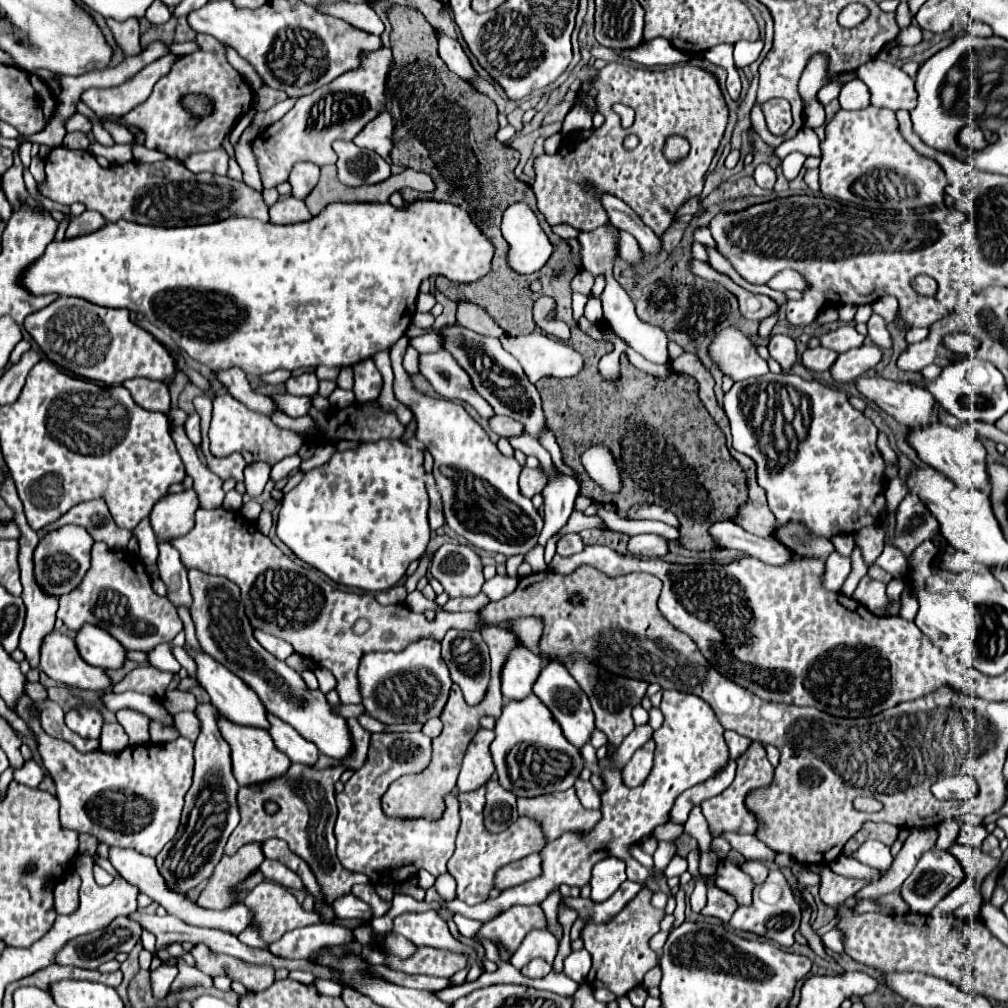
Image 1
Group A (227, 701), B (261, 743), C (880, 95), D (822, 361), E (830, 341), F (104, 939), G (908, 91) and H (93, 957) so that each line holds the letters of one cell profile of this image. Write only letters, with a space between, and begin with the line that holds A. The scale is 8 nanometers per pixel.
A
B
C G
D
E
F H

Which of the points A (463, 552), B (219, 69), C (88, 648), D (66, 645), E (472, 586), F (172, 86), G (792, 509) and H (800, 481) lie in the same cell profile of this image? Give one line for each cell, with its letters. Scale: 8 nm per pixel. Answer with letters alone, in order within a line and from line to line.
A E
B F
C
D
G H

